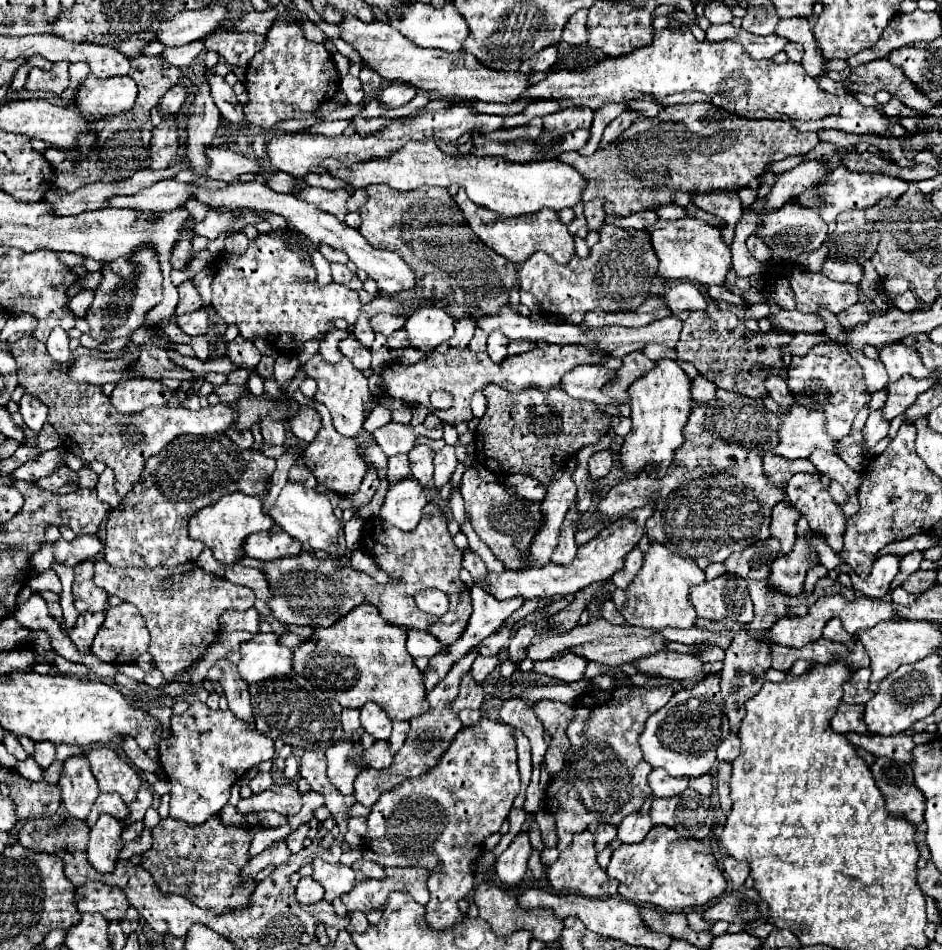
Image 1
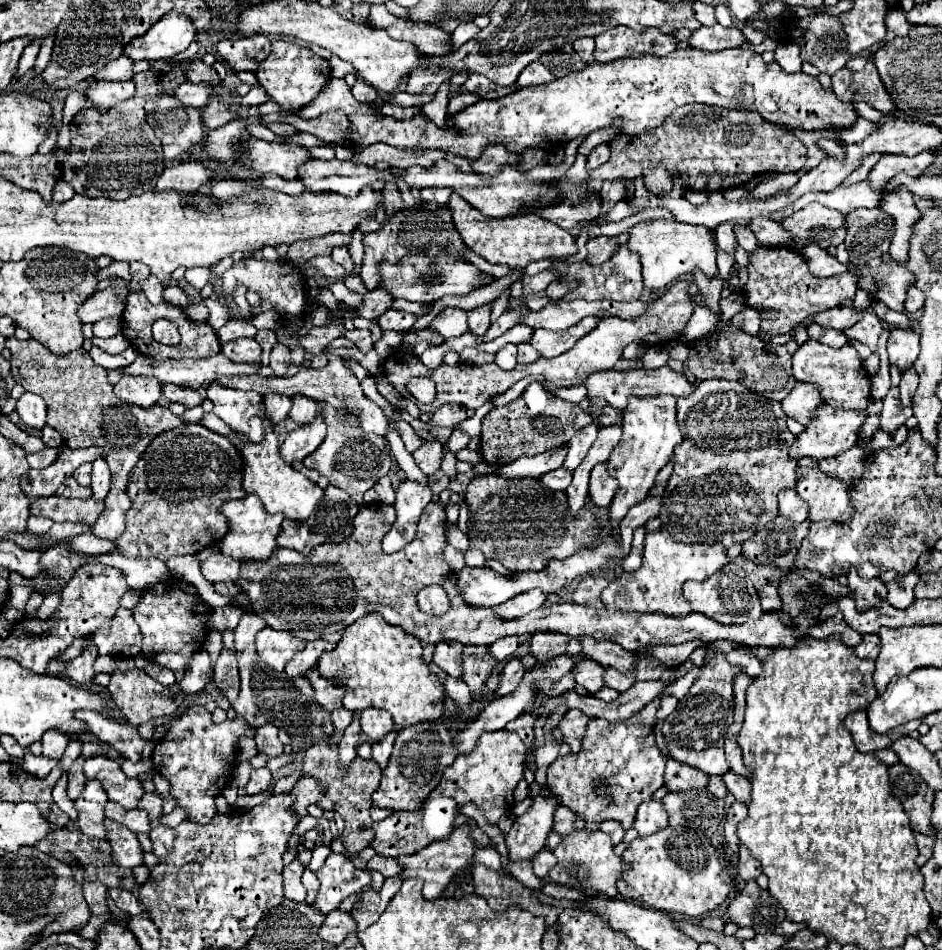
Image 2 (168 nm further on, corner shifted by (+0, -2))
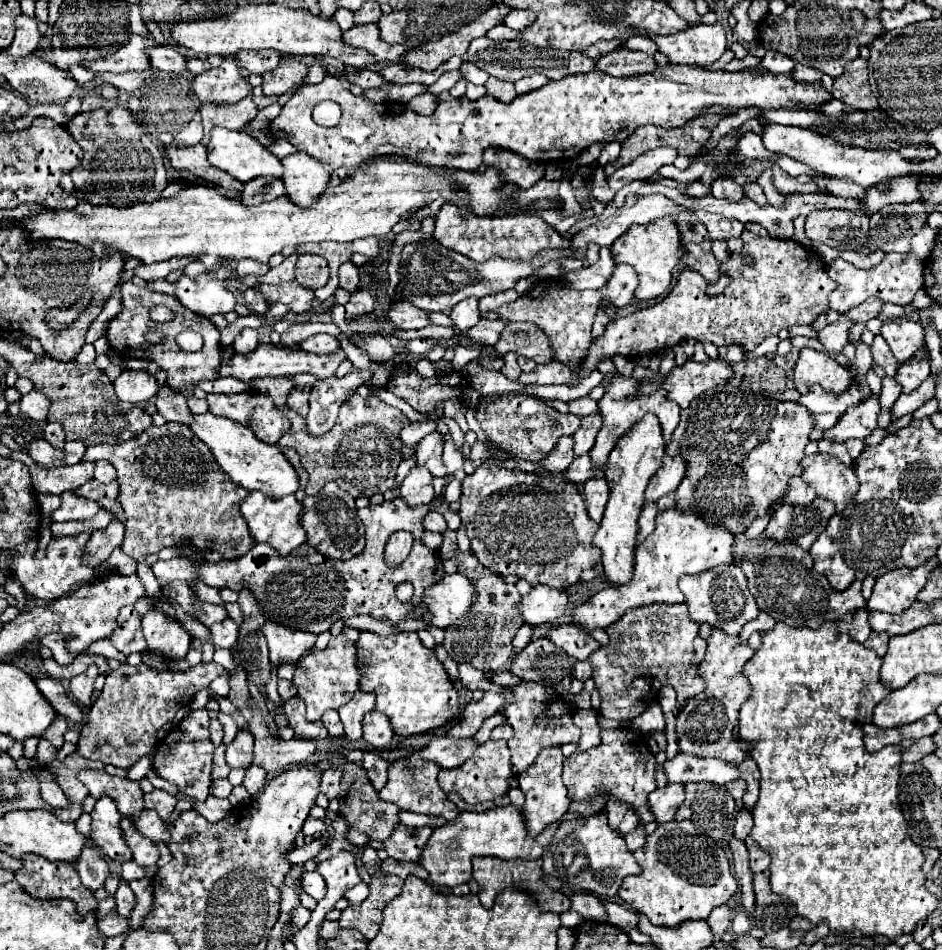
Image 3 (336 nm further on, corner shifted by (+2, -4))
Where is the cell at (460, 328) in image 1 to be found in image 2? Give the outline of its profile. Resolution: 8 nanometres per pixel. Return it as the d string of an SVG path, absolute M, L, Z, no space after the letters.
M482 305L474 311L468 313L468 323L470 323L470 333L474 335L484 335L490 327L490 311L492 311L492 305Z

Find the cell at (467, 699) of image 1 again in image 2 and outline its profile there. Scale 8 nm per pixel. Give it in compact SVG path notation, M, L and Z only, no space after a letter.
M466 645L464 651L464 675L462 681L472 689L480 689L486 681L486 677L490 677L496 669L498 663L492 657L488 647L478 647L478 645Z

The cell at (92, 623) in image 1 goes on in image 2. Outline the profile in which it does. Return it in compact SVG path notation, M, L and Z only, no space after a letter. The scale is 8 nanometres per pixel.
M86 637L86 643L88 645L86 645L84 653L80 657L68 661L68 665L66 665L66 677L72 679L74 683L80 683L80 685L92 681L92 677L96 675L94 673L94 661L98 657L98 649L94 649L92 637Z

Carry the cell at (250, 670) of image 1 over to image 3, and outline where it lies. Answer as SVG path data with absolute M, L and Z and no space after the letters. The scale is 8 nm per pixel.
M266 621L262 627L262 633L270 647L270 661L274 665L294 663L298 661L306 649L314 647L316 635L306 631L294 631L284 625L276 625L272 621Z

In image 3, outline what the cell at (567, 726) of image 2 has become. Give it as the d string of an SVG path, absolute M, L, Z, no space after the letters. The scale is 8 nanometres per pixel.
M576 709L572 713L572 721L582 731L580 741L578 741L580 751L586 751L586 749L596 747L600 743L600 725L596 721L596 711L594 709Z

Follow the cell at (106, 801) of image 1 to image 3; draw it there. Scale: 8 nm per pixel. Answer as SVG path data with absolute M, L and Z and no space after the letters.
M144 809L134 823L136 823L136 829L138 829L146 839L152 839L154 843L160 843L160 841L166 843L166 841L170 839L170 833L168 833L166 825L164 825L164 821L158 817L156 811Z

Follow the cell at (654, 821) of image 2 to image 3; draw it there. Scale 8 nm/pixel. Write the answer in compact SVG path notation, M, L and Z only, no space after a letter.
M668 785L664 789L656 789L648 795L648 805L650 805L654 821L658 825L672 821L676 809L682 805L682 801L684 801L682 785Z

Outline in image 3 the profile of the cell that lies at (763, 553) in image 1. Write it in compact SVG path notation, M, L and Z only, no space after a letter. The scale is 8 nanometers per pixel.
M820 497L804 507L780 505L766 527L764 537L778 545L790 541L808 551L816 541L816 537L824 531L832 515L834 515L834 505Z

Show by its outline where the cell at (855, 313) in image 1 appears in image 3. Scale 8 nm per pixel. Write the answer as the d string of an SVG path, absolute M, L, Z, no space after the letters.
M876 335L874 343L872 343L872 359L876 365L880 365L888 377L894 377L896 375L896 369L898 369L898 361L890 357L890 349L888 349L888 343L882 339L882 335Z

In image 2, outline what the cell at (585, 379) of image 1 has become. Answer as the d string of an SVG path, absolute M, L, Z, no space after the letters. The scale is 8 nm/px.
M668 365L658 367L658 369L630 369L624 373L616 373L616 371L602 371L602 373L594 373L594 377L586 379L586 387L588 387L588 399L594 397L604 397L608 401L608 405L624 411L626 409L626 399L630 395L634 397L656 397L656 395L674 395L674 397L688 397L696 385L690 383L684 375L674 373Z

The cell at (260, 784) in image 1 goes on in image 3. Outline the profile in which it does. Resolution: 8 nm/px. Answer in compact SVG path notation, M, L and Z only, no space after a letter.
M248 767L244 777L244 787L250 795L258 795L266 783L266 771L262 767Z

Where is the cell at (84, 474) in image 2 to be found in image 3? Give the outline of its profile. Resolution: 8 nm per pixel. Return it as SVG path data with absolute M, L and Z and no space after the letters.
M11 451L11 459L24 461L30 467L34 487L42 493L62 495L64 491L74 491L86 481L90 481L94 473L94 463L78 463L72 467L56 467L56 469L48 467L40 471L26 453Z

